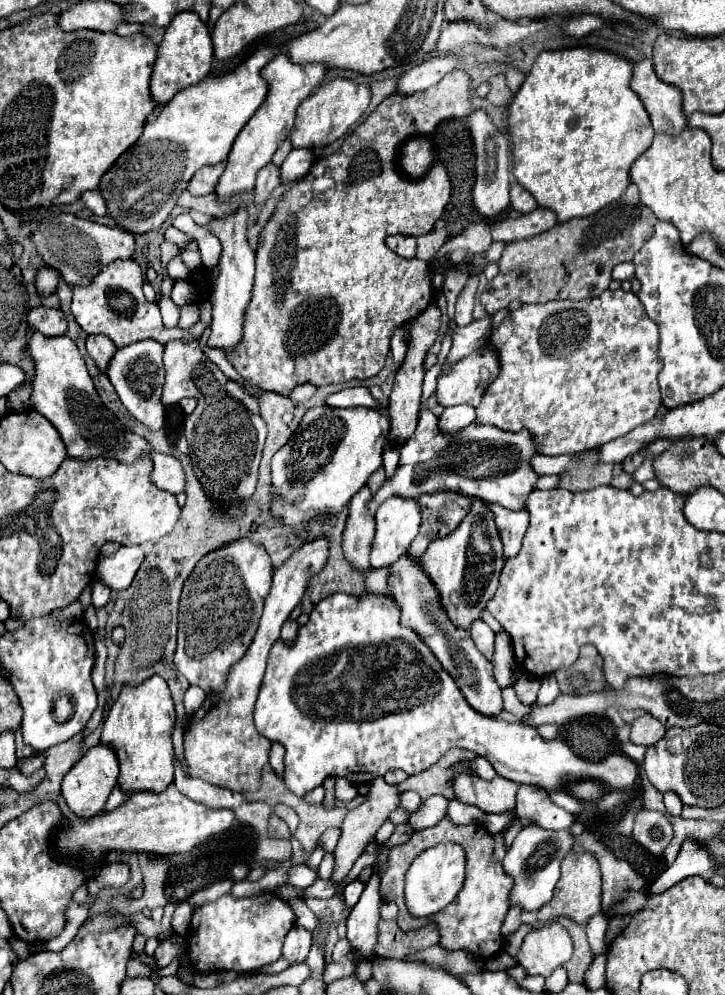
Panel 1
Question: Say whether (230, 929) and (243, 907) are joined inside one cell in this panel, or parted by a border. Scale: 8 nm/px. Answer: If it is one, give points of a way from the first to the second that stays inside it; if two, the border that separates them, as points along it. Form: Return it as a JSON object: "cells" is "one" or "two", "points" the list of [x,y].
{"cells":"one","points":[[234,917]]}

